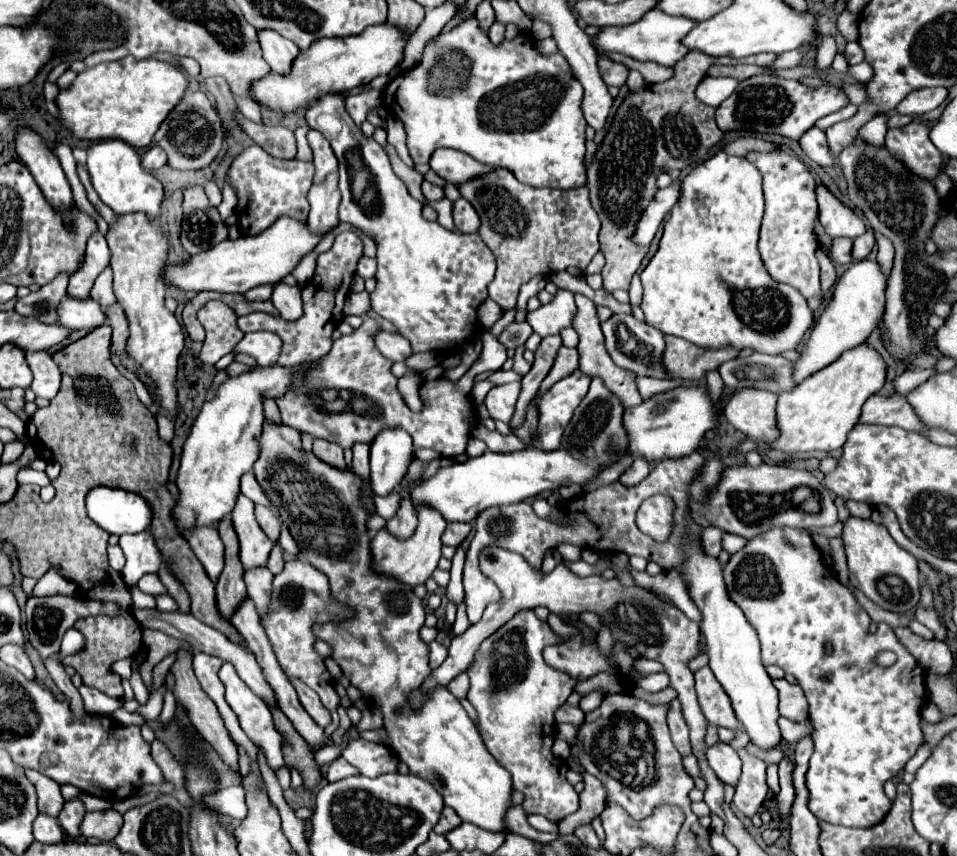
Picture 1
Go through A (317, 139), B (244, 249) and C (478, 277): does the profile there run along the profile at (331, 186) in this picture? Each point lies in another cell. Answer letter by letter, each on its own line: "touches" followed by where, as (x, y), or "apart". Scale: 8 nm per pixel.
A: touches (325, 177)
B: touches (314, 231)
C: touches (340, 196)

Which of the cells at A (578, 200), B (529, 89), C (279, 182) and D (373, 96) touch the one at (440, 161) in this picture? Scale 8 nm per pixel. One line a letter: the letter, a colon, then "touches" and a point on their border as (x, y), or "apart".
A: touches (477, 175)
B: touches (463, 153)
C: apart
D: apart

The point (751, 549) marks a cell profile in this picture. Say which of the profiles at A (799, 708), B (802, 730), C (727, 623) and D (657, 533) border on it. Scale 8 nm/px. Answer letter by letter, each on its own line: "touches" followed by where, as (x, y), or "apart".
A: touches (806, 698)
B: touches (814, 726)
C: touches (743, 615)
D: apart

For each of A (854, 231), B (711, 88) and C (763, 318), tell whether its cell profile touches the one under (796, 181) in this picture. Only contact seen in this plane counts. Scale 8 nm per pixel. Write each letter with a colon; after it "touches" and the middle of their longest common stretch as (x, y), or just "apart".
A: touches (816, 201)
B: apart
C: touches (759, 232)

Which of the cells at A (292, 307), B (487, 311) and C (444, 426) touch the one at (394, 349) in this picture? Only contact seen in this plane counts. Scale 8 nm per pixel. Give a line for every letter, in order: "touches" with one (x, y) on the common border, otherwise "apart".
A: apart
B: apart
C: touches (379, 349)

